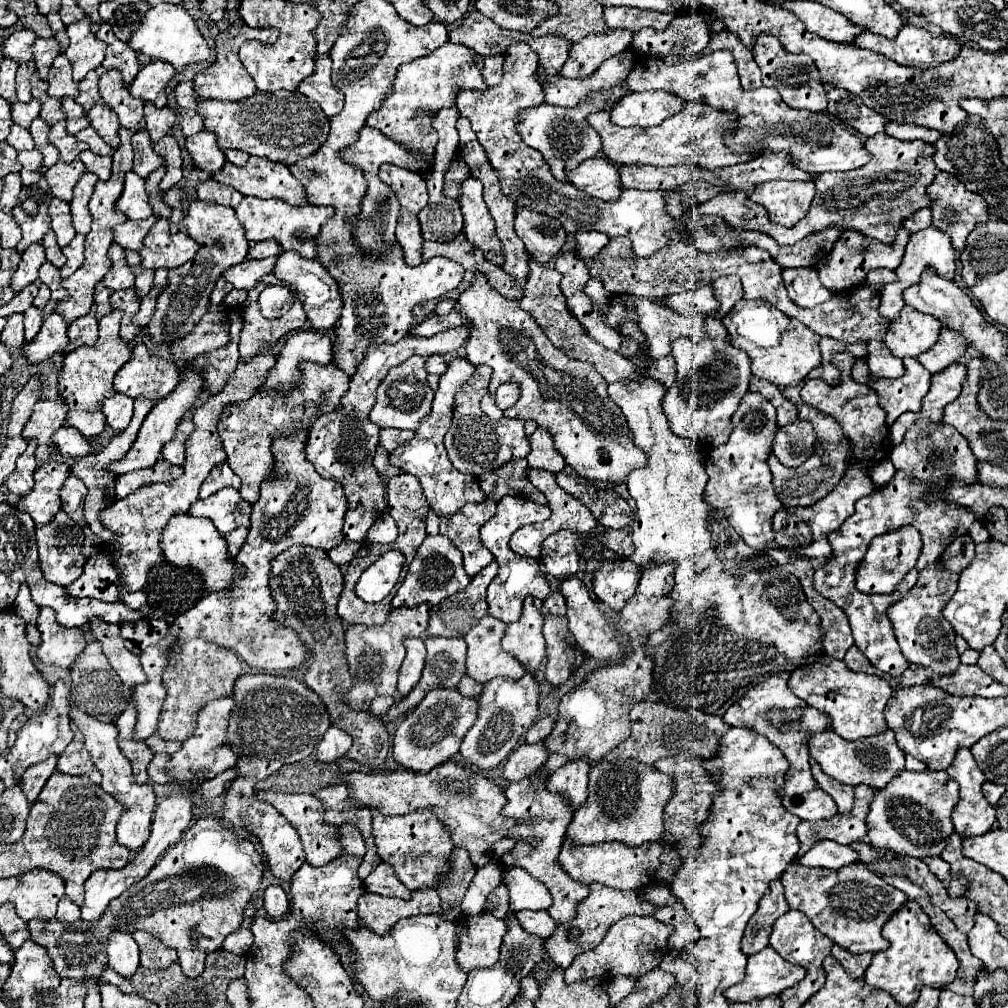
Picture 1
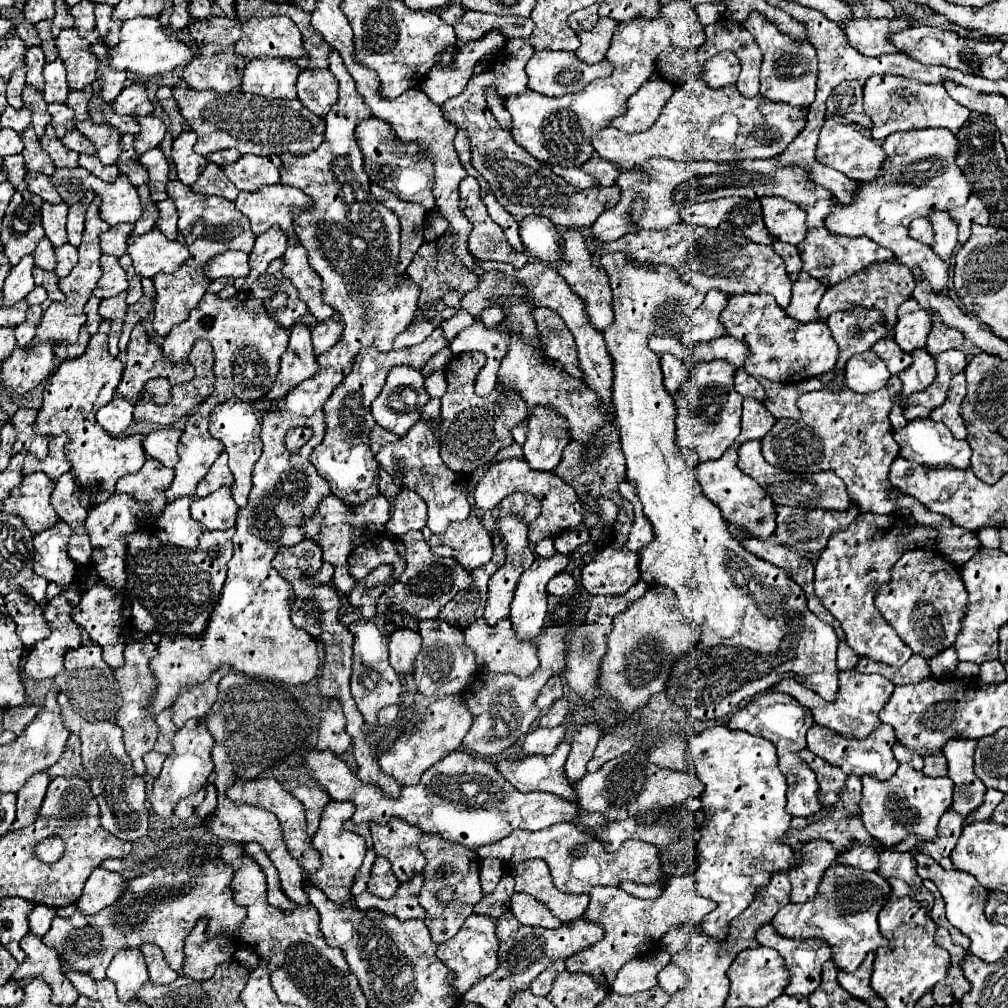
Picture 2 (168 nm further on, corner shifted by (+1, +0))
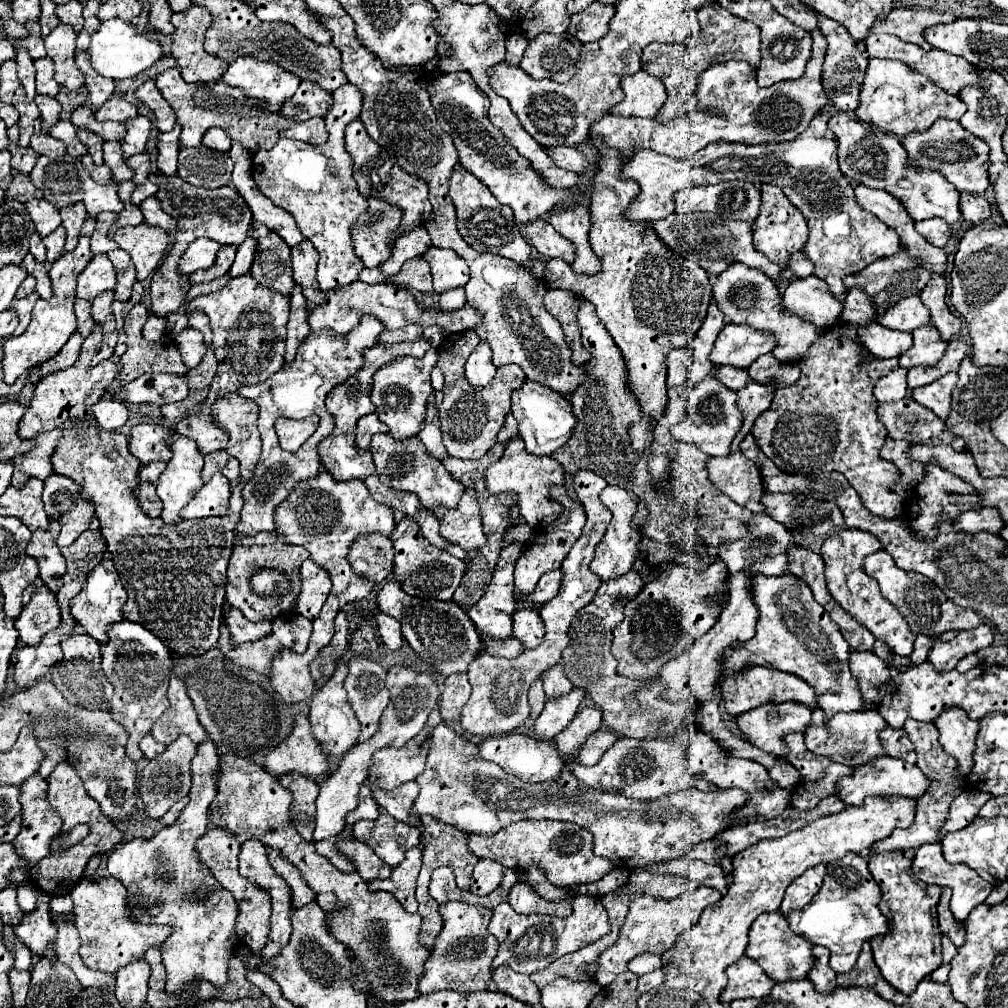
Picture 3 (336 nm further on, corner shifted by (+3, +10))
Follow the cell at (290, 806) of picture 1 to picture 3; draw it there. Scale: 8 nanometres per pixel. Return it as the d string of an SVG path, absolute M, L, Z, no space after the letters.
M233 754L221 756L217 786L217 796L211 802L211 822L231 830L241 844L257 838L265 846L279 848L283 856L299 868L303 880L317 894L317 904L327 916L331 936L343 942L353 952L353 958L363 964L369 984L367 994L383 1002L405 1002L421 996L417 982L423 978L425 964L431 958L431 952L419 942L421 916L407 914L389 892L371 892L357 872L343 874L327 858L319 856L315 844L303 840L289 820L291 792L263 766Z

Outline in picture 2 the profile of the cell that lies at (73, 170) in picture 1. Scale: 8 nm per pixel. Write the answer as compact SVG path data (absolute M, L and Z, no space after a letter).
M27 174L25 182L27 182L27 190L31 194L41 196L45 202L51 202L51 204L61 202L61 196L57 194L57 190L53 190L53 184L49 182L47 174Z

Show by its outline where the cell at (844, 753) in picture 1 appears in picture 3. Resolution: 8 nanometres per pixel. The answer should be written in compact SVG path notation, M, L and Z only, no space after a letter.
M815 708L811 724L805 732L805 744L813 754L827 756L831 762L841 762L847 766L861 766L861 764L867 764L871 758L885 756L883 744L879 744L881 728L887 728L887 722L879 716L877 710L839 712L831 720L827 720L825 712L821 712L821 708Z

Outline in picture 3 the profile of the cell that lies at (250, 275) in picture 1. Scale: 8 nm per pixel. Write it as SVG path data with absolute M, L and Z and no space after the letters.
M207 238L195 240L185 250L185 254L179 262L179 272L191 274L191 272L197 272L201 268L211 268L217 260L217 252L221 250L221 246L223 244L219 244L217 240L207 240Z

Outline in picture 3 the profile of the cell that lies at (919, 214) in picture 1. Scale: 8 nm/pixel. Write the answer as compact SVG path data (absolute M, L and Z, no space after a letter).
M929 218L929 220L921 220L921 222L915 222L915 230L931 244L935 246L945 246L949 236L951 236L951 226L945 224L943 220L939 218Z

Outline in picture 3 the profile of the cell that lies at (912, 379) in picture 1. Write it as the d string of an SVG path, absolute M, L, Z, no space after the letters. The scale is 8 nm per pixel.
M927 324L913 332L913 346L905 354L899 356L901 368L917 368L917 366L931 366L937 364L945 352L947 342L939 338L935 326Z

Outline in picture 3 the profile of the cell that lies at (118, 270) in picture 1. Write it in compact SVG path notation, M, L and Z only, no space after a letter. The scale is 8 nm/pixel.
M95 254L87 268L79 274L77 282L77 298L95 300L105 290L113 290L117 284L115 280L115 268L107 254Z

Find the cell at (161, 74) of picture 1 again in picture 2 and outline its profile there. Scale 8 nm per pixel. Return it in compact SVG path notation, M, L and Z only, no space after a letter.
M131 84L127 86L117 100L113 102L113 112L123 116L123 114L131 114L131 116L149 116L153 112L153 104L147 98L145 86L143 84Z

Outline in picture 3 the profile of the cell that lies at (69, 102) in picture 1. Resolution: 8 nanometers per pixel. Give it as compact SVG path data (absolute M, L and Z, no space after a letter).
M35 96L35 102L37 102L39 110L41 110L41 120L43 120L41 130L49 132L49 128L59 120L61 104L55 98L51 98L51 96Z

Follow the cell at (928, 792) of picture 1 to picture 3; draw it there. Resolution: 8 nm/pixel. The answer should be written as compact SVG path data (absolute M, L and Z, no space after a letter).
M883 756L883 758L873 758L863 766L855 766L851 776L845 776L837 782L837 794L841 800L845 800L851 806L863 804L867 796L905 796L905 798L919 800L923 792L927 792L929 784L931 780L923 776L923 772L915 764L895 760L891 756Z

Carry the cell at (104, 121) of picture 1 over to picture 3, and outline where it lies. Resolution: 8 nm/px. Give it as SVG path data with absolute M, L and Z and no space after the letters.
M77 128L77 136L79 136L79 140L87 146L89 154L93 156L93 162L95 162L97 166L101 166L101 164L103 164L103 140L99 140L99 136L87 132L85 128Z

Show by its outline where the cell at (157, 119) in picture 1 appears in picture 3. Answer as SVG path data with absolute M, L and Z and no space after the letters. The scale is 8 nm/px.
M135 116L135 118L127 120L125 124L127 124L127 136L123 138L121 144L123 144L123 154L127 158L127 156L133 156L133 154L139 154L145 150L153 124L145 116Z

